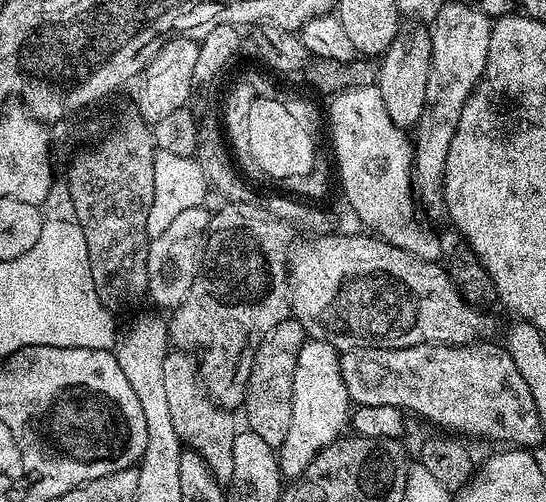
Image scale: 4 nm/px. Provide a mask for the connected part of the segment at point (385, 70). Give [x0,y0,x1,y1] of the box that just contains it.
[376,26,432,130]

